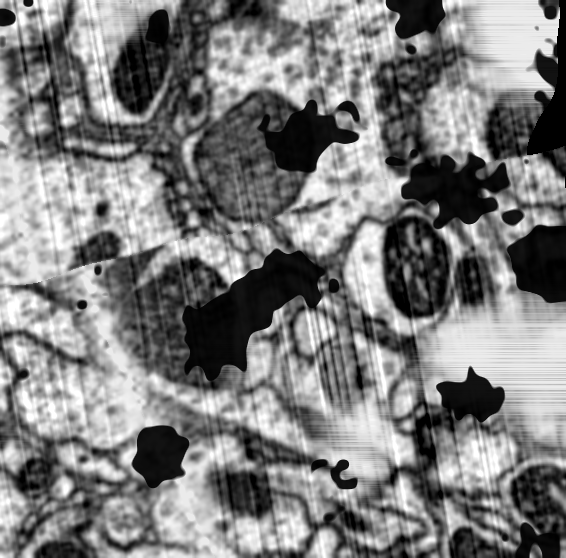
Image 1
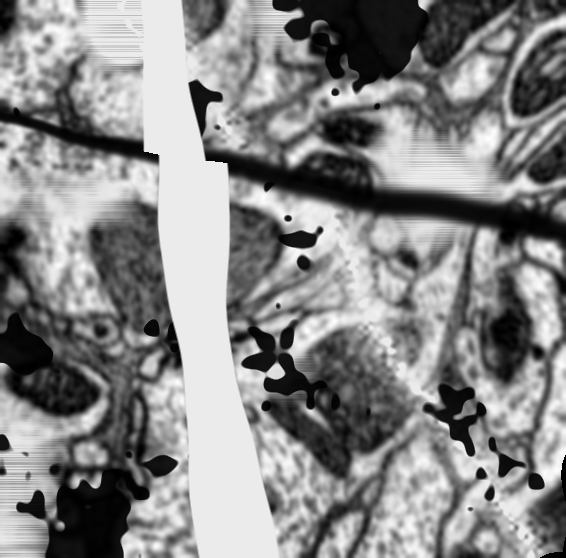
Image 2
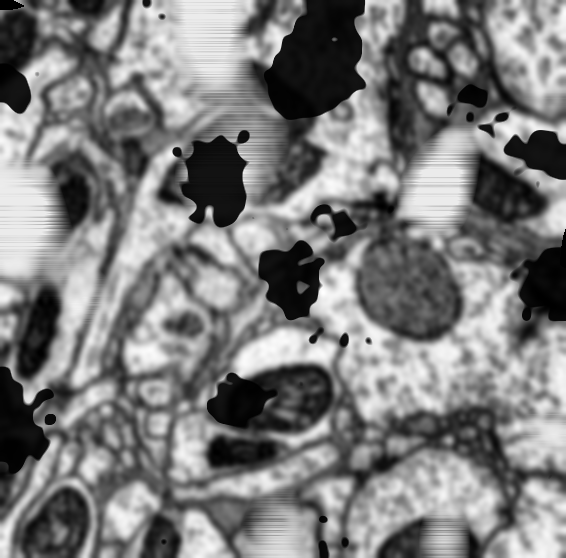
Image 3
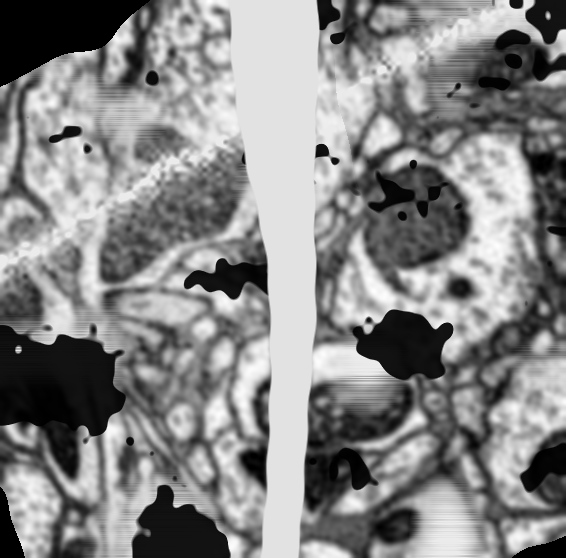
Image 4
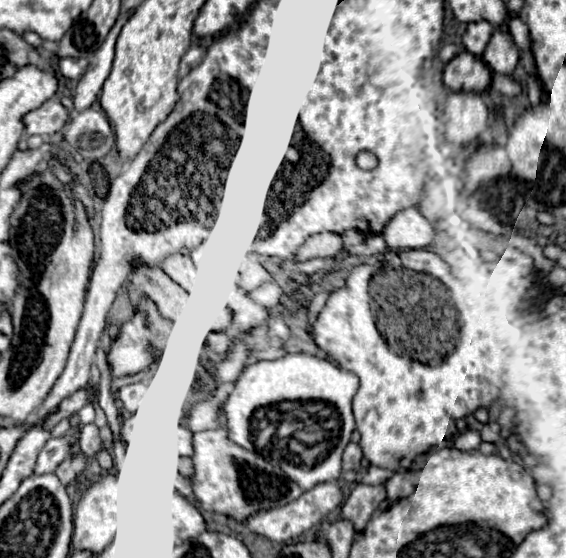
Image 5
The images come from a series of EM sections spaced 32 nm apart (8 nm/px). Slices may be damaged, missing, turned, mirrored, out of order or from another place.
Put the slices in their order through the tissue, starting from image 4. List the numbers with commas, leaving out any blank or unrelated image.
4, 5, 3, 2, 1

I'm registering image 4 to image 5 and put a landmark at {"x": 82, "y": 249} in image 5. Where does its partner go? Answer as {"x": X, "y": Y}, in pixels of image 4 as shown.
{"x": 62, "y": 319}

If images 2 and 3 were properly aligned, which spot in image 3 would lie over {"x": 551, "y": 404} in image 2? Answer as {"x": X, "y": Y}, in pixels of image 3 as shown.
{"x": 24, "y": 146}

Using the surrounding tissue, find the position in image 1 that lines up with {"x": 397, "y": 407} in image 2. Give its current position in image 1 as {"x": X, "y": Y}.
{"x": 168, "y": 361}

